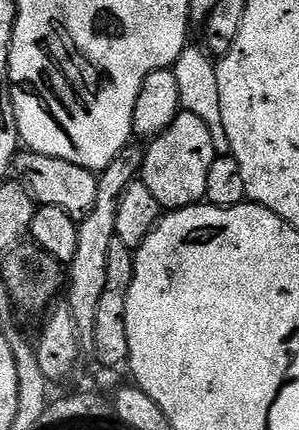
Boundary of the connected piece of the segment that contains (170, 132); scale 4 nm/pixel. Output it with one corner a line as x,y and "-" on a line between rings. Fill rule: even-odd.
182,110
160,136
148,143
140,181
166,211
196,206
205,202
207,176
217,157
207,124
191,111

